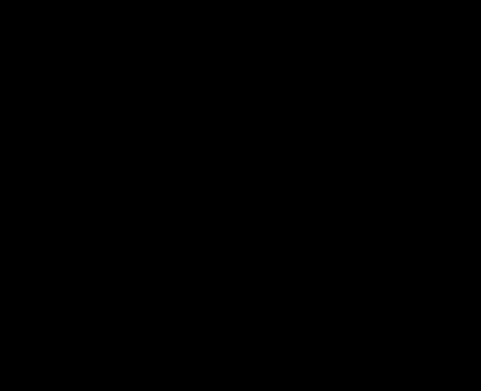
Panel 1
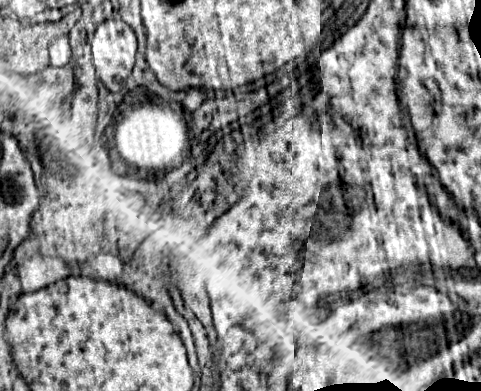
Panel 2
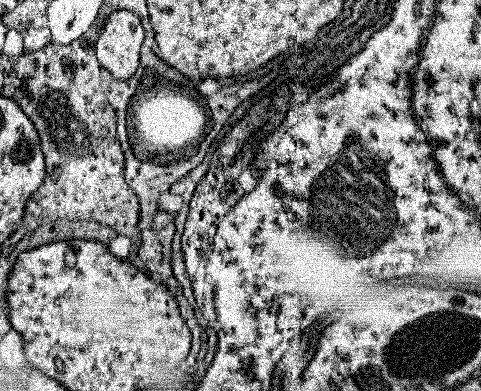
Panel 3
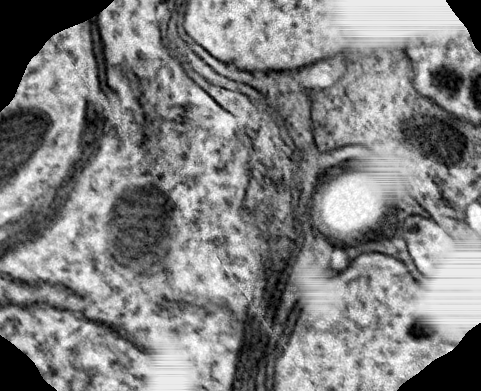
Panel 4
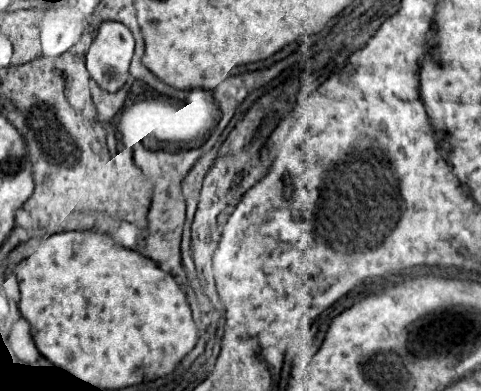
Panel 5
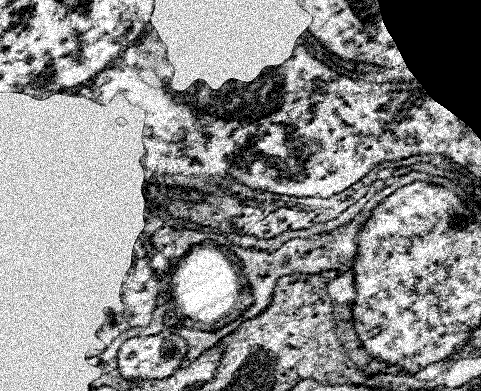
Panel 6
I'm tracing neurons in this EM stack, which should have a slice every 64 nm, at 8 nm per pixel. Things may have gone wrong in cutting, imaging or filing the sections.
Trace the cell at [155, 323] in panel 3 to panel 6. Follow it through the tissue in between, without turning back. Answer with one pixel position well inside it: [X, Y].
[425, 268]

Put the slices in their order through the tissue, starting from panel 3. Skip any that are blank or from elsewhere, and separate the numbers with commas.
3, 5, 6, 4, 2

